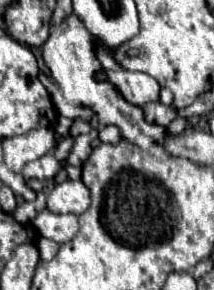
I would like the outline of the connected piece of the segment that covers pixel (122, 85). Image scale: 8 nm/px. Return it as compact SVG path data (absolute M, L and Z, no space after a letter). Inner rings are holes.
M103 69L101 79L109 81L119 95L131 105L145 105L157 101L159 85L153 77L139 71L125 71L125 69Z

